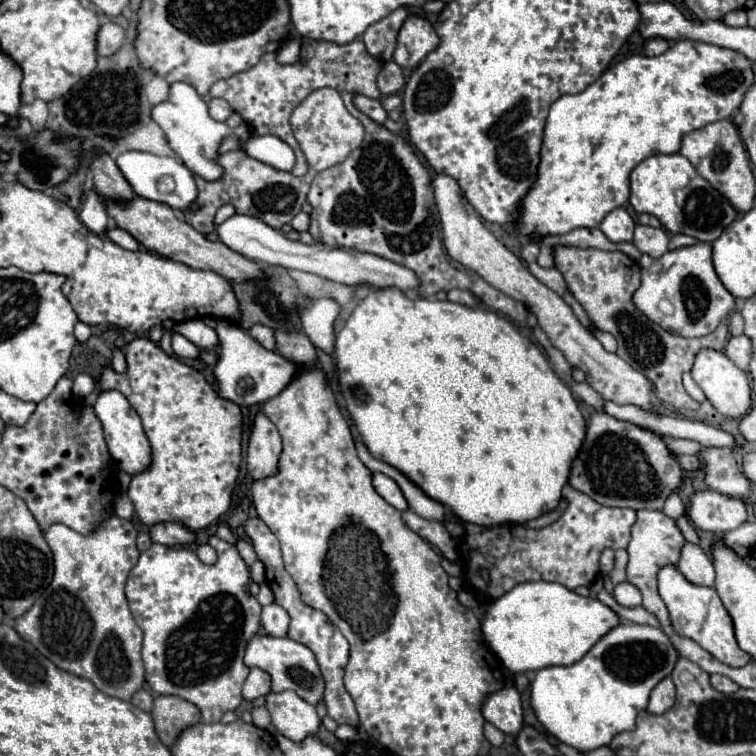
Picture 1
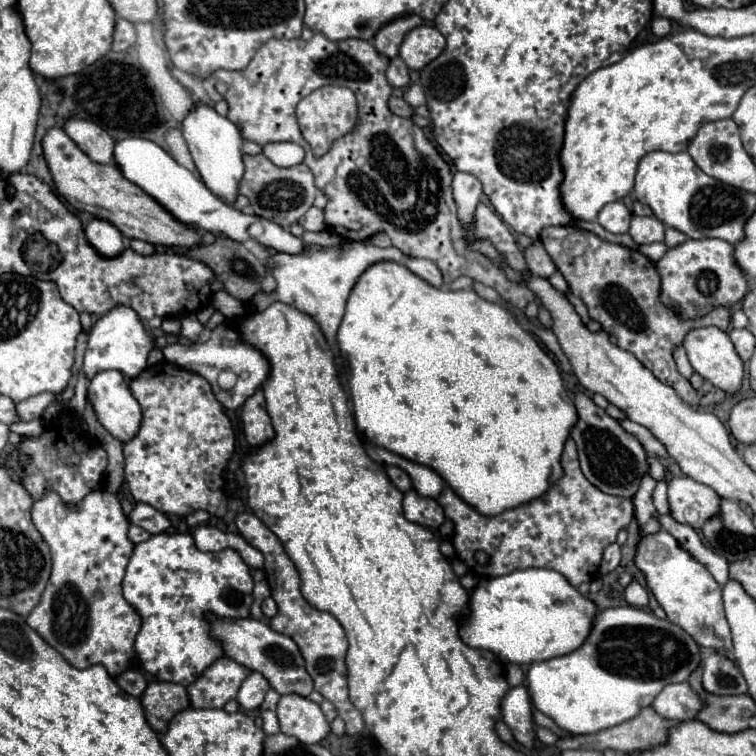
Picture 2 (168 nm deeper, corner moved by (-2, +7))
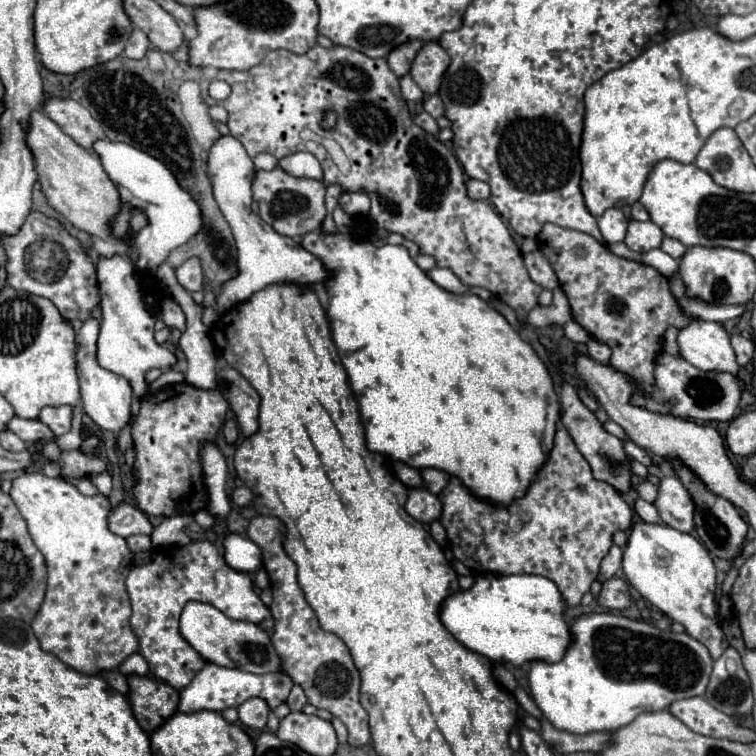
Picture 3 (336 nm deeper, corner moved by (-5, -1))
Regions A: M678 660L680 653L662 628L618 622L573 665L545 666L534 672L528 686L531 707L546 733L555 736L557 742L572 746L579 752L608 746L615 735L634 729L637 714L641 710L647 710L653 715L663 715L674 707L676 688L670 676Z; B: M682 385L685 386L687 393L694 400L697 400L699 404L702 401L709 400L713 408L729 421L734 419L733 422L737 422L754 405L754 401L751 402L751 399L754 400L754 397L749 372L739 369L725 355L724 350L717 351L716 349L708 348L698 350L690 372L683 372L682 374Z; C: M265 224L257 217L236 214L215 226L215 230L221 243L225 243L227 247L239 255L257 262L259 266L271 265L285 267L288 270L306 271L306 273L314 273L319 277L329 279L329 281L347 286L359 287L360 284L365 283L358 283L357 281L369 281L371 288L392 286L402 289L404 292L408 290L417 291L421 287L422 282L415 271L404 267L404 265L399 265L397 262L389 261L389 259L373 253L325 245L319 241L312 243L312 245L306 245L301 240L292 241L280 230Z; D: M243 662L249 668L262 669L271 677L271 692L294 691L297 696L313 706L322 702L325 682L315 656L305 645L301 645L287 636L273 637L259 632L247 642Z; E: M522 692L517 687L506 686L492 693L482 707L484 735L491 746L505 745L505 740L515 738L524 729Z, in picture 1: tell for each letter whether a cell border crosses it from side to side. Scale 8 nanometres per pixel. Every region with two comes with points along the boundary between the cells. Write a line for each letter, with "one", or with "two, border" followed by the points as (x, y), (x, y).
A: two, border (669, 677), (667, 676), (662, 679), (649, 693), (646, 709)
B: two, border (690, 372), (691, 378), (700, 388), (706, 399)
C: one
D: one
E: two, border (485, 721), (494, 724), (507, 738)

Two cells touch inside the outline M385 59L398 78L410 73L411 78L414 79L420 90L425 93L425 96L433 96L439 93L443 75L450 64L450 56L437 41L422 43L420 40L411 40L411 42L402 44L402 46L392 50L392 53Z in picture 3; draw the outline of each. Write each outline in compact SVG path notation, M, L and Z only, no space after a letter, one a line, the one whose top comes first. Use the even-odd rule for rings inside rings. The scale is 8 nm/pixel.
M411 40L402 46L398 46L395 50L392 50L387 58L387 64L391 68L392 72L402 78L405 74L409 74L414 58L416 58L419 50L422 49L423 43L420 40Z
M427 42L423 43L422 49L414 58L409 73L425 96L433 96L439 93L449 64L450 56L439 42Z

